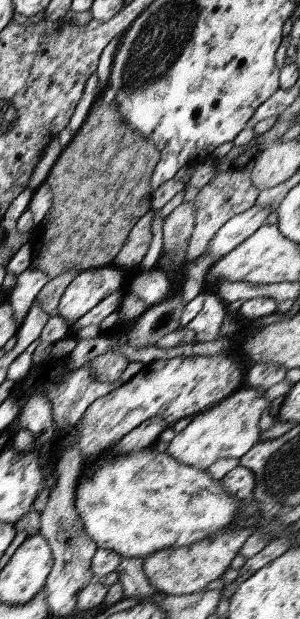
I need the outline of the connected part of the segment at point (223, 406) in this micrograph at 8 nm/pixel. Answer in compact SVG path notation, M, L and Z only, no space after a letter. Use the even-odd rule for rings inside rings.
M245 384L235 393L231 393L231 396L225 397L219 405L192 417L191 423L181 433L177 433L167 445L166 453L177 463L195 467L200 471L209 469L219 459L241 460L241 457L244 457L245 453L260 441L260 417L269 405L261 388L255 389Z

